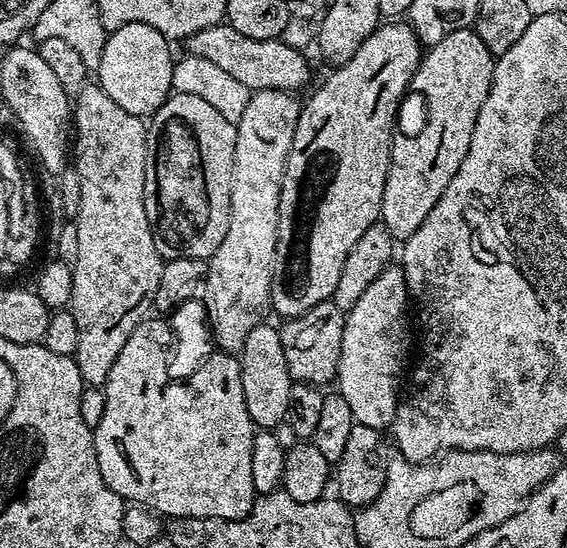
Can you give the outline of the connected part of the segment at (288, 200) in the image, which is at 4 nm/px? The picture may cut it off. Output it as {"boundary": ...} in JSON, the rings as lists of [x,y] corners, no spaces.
{"boundary":[[[383,22],[372,33],[372,37],[368,37],[368,41],[364,41],[364,45],[360,45],[360,49],[356,49],[355,55],[352,56],[352,61],[333,68],[329,72],[331,75],[323,81],[322,87],[316,88],[314,96],[302,103],[302,112],[296,121],[296,133],[292,137],[292,149],[286,158],[280,205],[278,206],[278,240],[276,241],[276,257],[274,258],[272,285],[270,286],[270,305],[275,316],[277,314],[282,315],[281,317],[302,315],[316,305],[333,300],[334,290],[337,283],[340,282],[340,269],[344,269],[344,260],[347,259],[352,245],[356,245],[356,241],[360,241],[360,236],[364,233],[364,229],[368,229],[381,220],[384,181],[388,177],[388,169],[390,168],[390,144],[396,134],[394,118],[398,115],[398,106],[402,103],[402,94],[405,93],[406,87],[408,91],[408,88],[414,82],[414,74],[420,65],[423,54],[424,48],[419,43],[414,28],[410,26],[409,22]]]}

